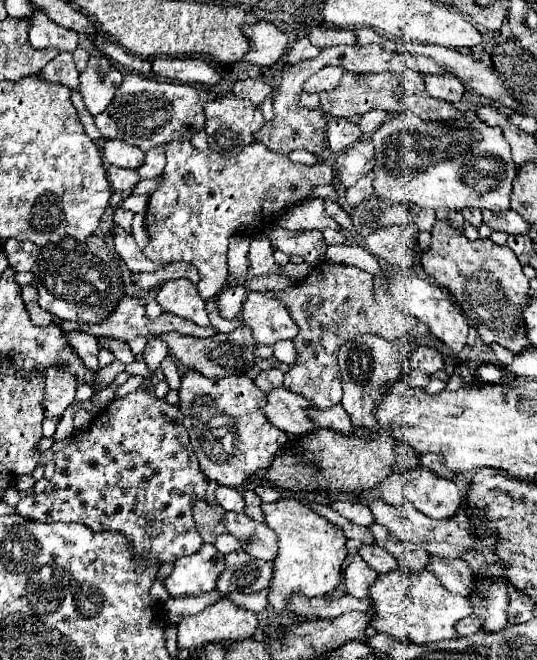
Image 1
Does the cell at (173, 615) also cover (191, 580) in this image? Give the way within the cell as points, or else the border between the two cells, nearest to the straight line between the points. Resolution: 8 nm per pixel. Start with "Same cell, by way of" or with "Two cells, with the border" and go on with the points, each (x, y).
Two cells, with the border (170, 597), (200, 596), (205, 595), (206, 593), (210, 593), (210, 591), (217, 590)

